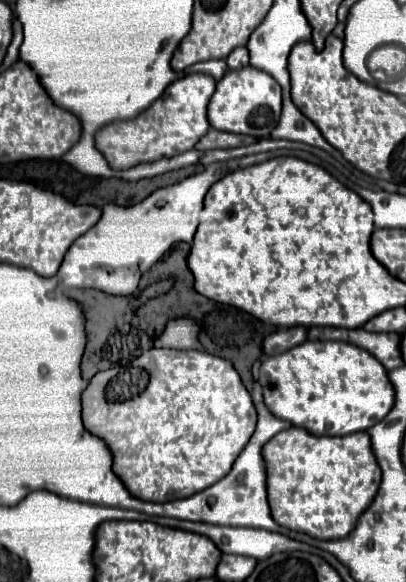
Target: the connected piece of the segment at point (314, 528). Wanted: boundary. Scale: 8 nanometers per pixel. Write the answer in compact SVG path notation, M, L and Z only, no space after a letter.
M298 426L278 432L262 450L268 470L268 502L272 510L272 518L290 530L306 532L312 538L334 540L344 538L352 532L358 518L372 504L380 480L382 470L374 456L368 432L354 432L350 436L314 436Z

